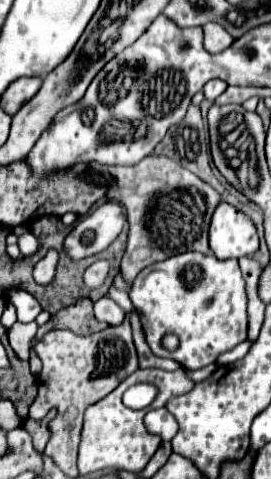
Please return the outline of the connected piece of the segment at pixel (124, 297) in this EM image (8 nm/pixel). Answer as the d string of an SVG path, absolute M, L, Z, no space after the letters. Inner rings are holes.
M110 286L108 296L110 296L122 310L126 310L126 312L134 312L134 306L132 306L132 302L130 302L126 290L114 290L114 286Z

